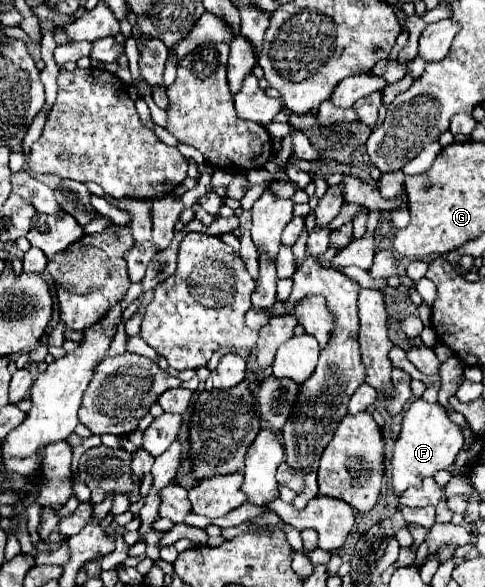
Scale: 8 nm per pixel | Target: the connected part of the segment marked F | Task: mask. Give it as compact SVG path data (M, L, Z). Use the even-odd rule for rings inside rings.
M423 399L413 401L405 411L401 433L395 441L391 459L391 479L395 497L399 497L407 487L419 485L421 479L433 477L441 469L449 469L455 463L455 457L461 451L461 447L463 447L463 433L447 417L447 411L439 403L427 403Z

